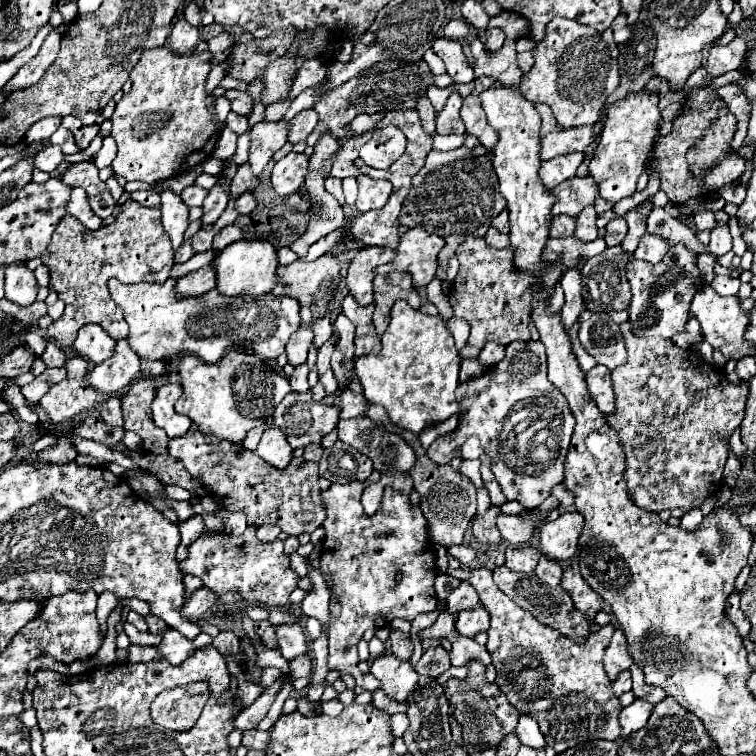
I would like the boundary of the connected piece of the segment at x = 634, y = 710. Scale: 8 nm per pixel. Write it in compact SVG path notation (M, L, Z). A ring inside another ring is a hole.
M636 699L632 705L624 707L620 713L620 725L622 725L622 739L626 739L630 733L642 729L648 723L648 717L652 713L654 705L650 705L644 699Z

